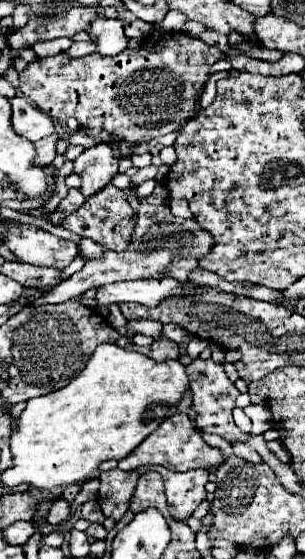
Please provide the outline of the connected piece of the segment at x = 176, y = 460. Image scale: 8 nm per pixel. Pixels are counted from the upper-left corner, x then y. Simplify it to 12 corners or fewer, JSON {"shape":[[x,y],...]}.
{"shape":[[185,413],[165,419],[119,469],[209,469],[225,461]]}

